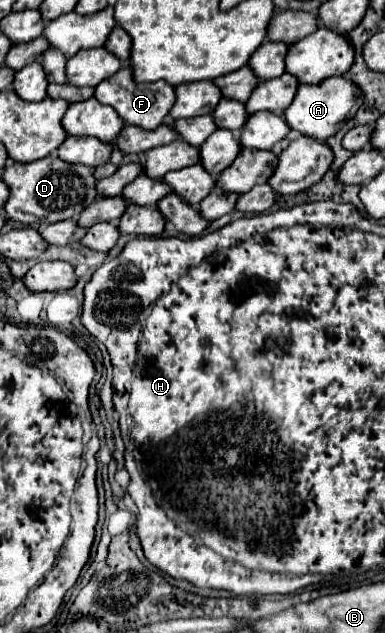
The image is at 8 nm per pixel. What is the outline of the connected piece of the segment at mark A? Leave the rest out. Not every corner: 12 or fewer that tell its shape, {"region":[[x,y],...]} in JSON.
{"region":[[341,76],[299,84],[289,128],[323,142],[359,110]]}

